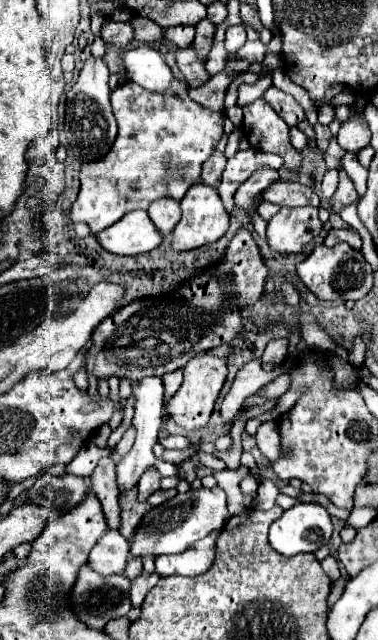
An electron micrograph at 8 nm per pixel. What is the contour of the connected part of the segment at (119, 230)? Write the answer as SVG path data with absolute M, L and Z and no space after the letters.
M128 212L114 226L96 234L102 248L120 256L136 256L154 250L162 244L160 230L152 224L148 212Z

